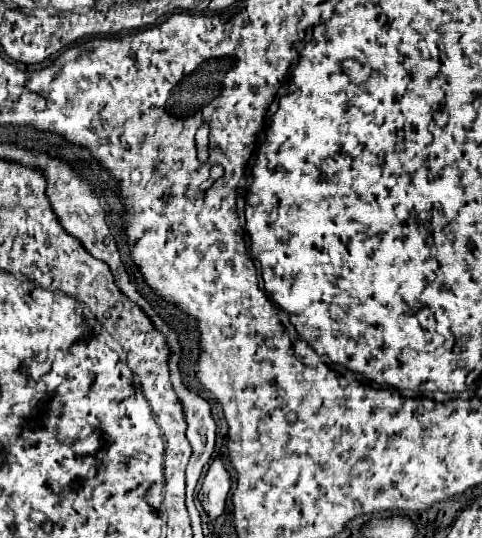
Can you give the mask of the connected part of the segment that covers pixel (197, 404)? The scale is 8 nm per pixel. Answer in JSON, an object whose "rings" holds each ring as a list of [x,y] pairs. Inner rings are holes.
{"rings":[[[172,361],[170,367],[170,379],[172,379],[172,387],[182,403],[184,409],[184,419],[186,419],[186,437],[190,441],[190,445],[214,445],[214,435],[216,435],[216,423],[212,419],[212,411],[210,411],[210,403],[204,401],[200,395],[190,393],[180,377],[178,377],[178,369],[174,369],[174,365],[178,365],[178,361]]]}

